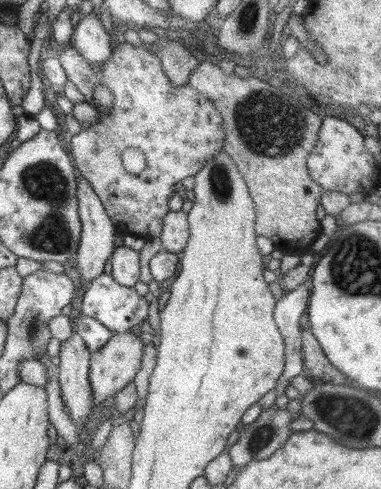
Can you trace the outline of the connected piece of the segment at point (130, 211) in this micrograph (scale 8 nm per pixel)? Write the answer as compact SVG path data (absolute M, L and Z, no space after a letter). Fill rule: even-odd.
M129 42L115 45L112 55L101 69L90 66L84 56L75 47L64 48L59 54L62 68L85 100L91 102L93 89L104 85L113 94L114 107L111 114L100 112L97 122L84 125L78 134L71 135L71 150L76 170L89 182L95 194L99 196L106 214L111 218L118 234L137 235L144 238L160 237L165 214L170 212L169 197L175 192L174 184L181 182L187 176L197 174L205 162L211 160L224 146L223 120L215 106L197 90L187 85L174 88L163 73L160 58L143 47L133 46ZM125 148L139 148L146 156L146 166L143 172L131 174L123 168L121 153Z

